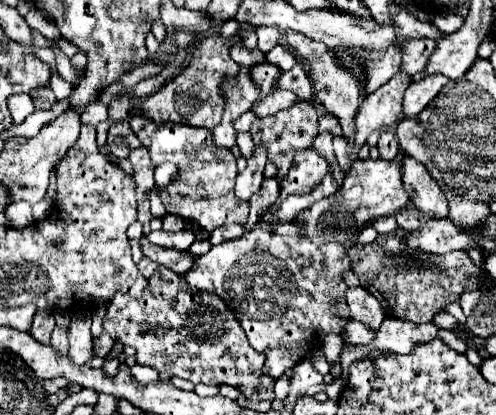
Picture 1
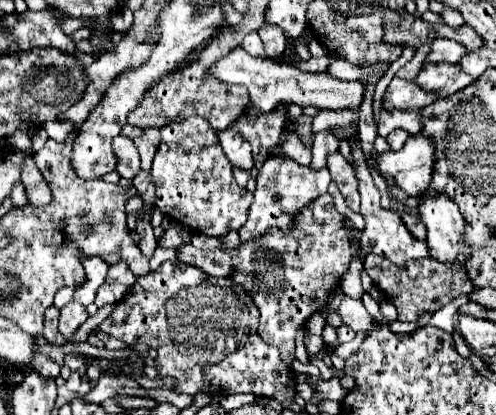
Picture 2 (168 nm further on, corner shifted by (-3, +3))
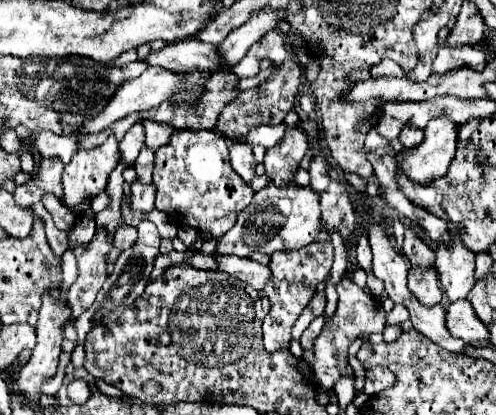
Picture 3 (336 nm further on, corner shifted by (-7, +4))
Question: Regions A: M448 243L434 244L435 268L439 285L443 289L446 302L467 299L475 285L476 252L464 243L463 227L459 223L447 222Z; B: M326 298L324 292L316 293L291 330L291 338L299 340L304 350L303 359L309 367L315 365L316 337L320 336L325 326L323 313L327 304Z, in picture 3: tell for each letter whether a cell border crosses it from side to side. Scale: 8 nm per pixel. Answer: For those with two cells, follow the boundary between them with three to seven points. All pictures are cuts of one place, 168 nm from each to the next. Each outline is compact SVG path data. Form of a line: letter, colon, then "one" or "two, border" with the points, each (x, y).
A: one
B: two, border (322, 315), (320, 314), (316, 317), (304, 329), (299, 341)

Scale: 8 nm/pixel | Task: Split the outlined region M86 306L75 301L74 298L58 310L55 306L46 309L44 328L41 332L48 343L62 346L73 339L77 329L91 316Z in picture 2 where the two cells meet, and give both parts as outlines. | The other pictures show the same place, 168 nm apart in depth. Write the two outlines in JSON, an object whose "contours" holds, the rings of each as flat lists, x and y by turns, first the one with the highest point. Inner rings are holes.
{"contours":[[[74,298,59,310,59,330,66,342,73,339,77,329,91,316,92,313,86,311,86,306,75,301]],[[55,306,46,309,44,328,41,334,52,345,62,346,66,343,66,338,61,335,59,330,59,310]]]}

